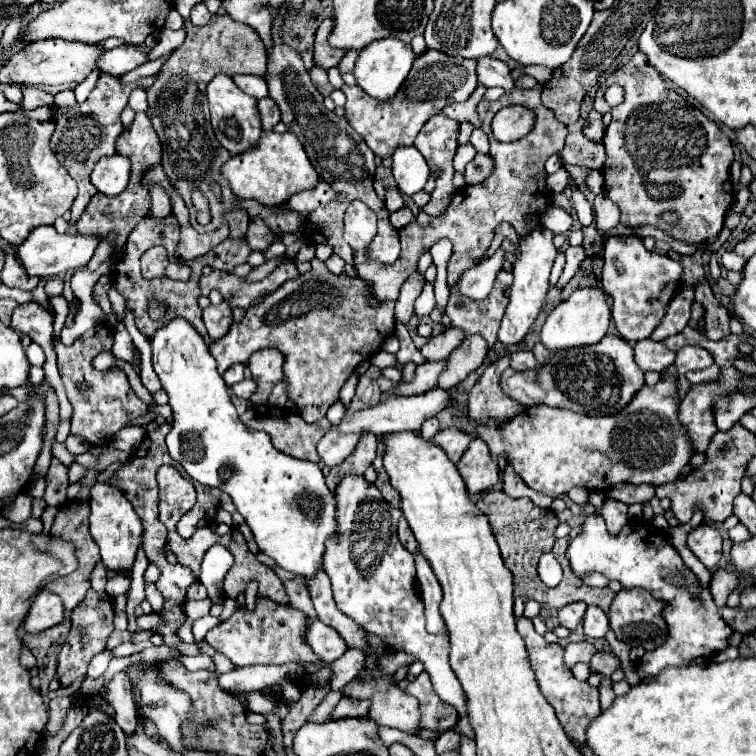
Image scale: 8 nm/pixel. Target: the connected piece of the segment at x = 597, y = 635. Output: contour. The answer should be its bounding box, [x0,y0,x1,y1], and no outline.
[584,608,610,640]

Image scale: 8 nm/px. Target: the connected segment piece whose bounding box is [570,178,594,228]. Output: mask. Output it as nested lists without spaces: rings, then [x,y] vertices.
[[[570,178],[570,186],[572,186],[572,206],[574,206],[574,212],[580,220],[580,224],[586,228],[594,222],[594,210],[592,210],[592,204],[586,200],[586,196],[572,184],[572,178]]]

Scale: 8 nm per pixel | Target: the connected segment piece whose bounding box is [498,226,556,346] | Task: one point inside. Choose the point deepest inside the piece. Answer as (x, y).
(536, 253)

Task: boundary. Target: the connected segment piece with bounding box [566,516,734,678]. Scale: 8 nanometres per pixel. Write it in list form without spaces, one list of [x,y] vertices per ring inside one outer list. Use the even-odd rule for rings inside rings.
[[[588,516],[582,524],[582,534],[570,542],[566,558],[578,578],[590,572],[600,572],[608,580],[618,580],[622,588],[644,588],[656,600],[664,602],[668,638],[666,644],[646,652],[636,664],[640,678],[656,676],[666,666],[686,666],[698,658],[708,658],[728,648],[728,638],[734,630],[724,622],[722,608],[716,604],[702,604],[704,588],[700,586],[698,576],[684,564],[682,556],[666,540],[666,534],[652,524],[628,522],[618,536],[610,536],[606,524],[602,524],[602,516]]]

